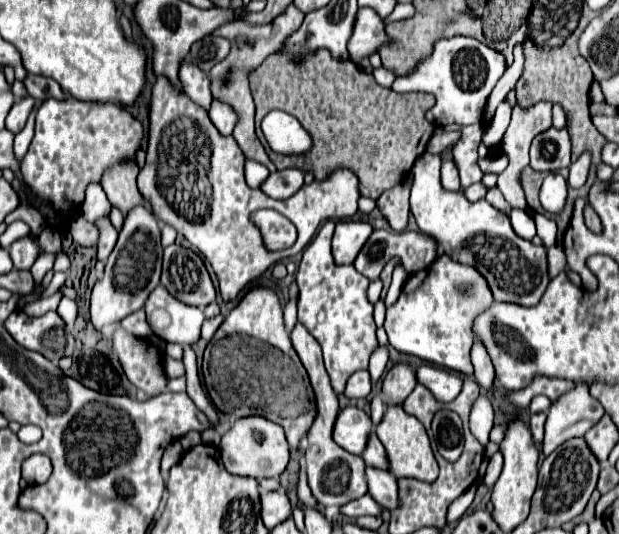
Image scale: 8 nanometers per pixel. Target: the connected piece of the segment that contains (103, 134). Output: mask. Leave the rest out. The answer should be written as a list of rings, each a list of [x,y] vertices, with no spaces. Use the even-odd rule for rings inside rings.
[[[66,96],[64,100],[50,98],[50,100],[44,100],[42,106],[38,108],[38,114],[36,114],[36,134],[34,134],[34,140],[32,140],[32,144],[30,144],[30,148],[28,148],[28,154],[26,154],[24,160],[20,162],[20,172],[22,172],[24,184],[28,186],[28,190],[30,190],[38,200],[42,200],[42,202],[46,202],[46,204],[52,206],[52,210],[56,212],[58,224],[62,226],[62,228],[58,228],[58,230],[64,232],[64,230],[68,230],[68,220],[70,220],[70,216],[72,216],[72,210],[76,210],[76,208],[80,208],[80,206],[84,204],[84,194],[86,194],[88,184],[92,184],[92,182],[100,184],[104,172],[110,170],[114,164],[122,164],[122,162],[134,162],[134,164],[136,164],[136,152],[142,148],[142,138],[144,138],[144,126],[142,126],[142,122],[136,120],[130,112],[122,110],[122,108],[116,106],[116,104],[110,104],[110,102],[108,102],[108,104],[98,104],[98,102],[80,102],[80,100],[72,98],[72,96]]]

